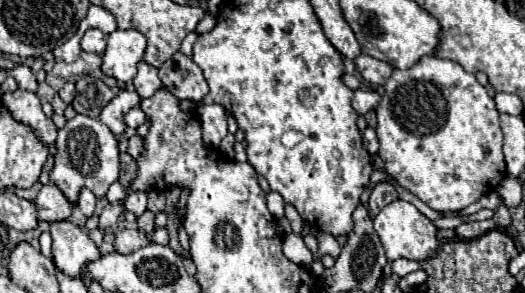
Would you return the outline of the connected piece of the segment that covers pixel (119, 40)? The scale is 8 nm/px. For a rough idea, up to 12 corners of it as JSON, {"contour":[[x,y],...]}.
{"contour":[[136,29],[108,35],[102,73],[128,83],[148,39]]}

